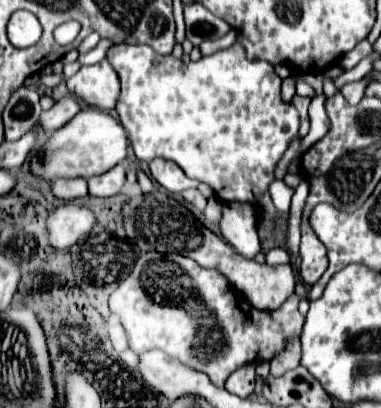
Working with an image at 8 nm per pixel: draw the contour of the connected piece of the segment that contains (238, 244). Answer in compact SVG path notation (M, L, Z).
M222 204L220 230L222 230L224 240L240 256L254 260L254 256L260 254L258 218L254 218L254 210L250 210L250 206L226 206L226 204Z

